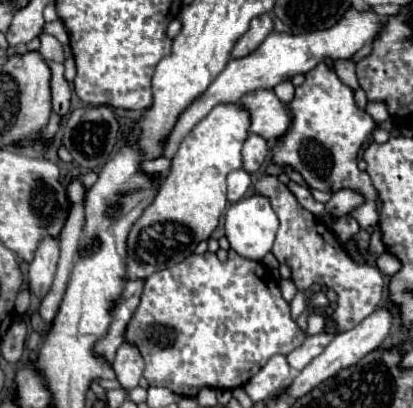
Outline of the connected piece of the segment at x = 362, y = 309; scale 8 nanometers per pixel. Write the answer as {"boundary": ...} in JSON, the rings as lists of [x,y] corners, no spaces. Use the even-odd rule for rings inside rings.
{"boundary":[[[265,175],[257,181],[255,191],[271,199],[273,211],[281,221],[273,243],[273,255],[279,259],[279,263],[289,263],[293,271],[291,279],[295,281],[297,289],[307,291],[311,285],[325,285],[337,293],[337,309],[327,317],[327,323],[333,323],[333,329],[349,331],[361,323],[383,299],[385,281],[381,271],[367,263],[355,263],[343,245],[333,237],[333,233],[327,227],[319,227],[317,219],[297,203],[291,191],[277,177]]]}

